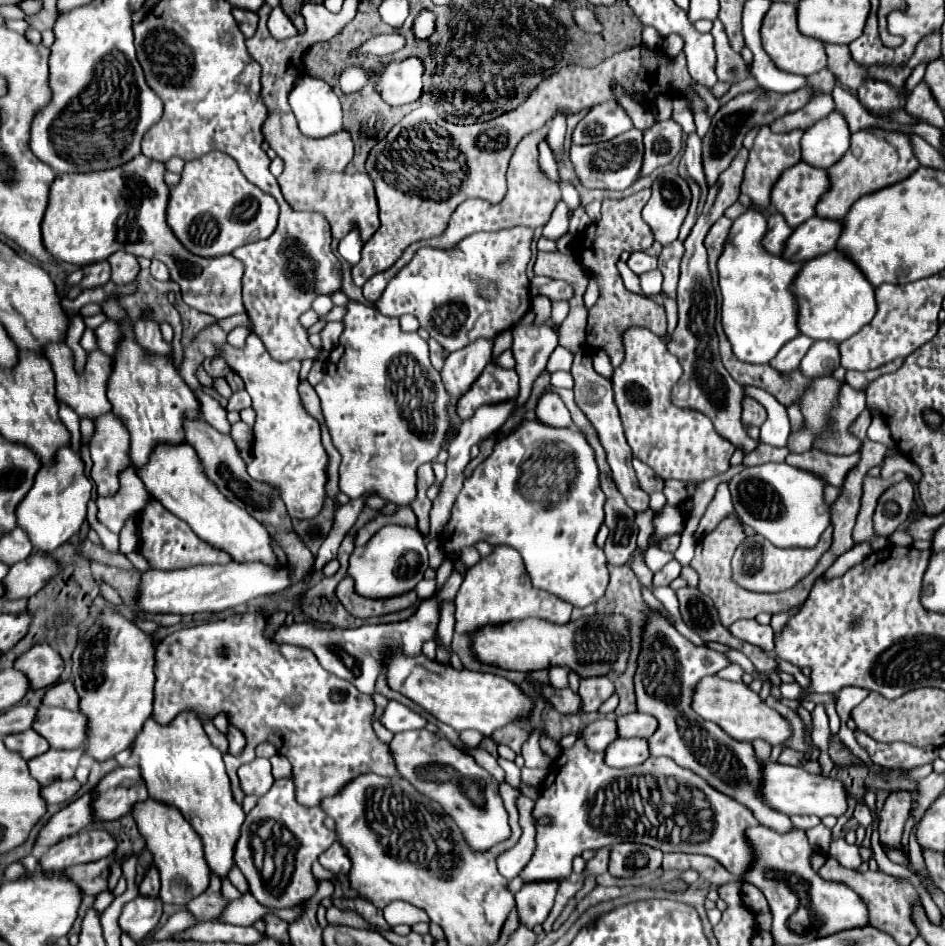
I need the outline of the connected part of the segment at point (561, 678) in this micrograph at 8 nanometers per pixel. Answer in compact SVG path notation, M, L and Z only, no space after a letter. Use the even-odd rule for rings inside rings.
M549 667L549 682L557 689L569 687L568 674L569 670L565 667Z

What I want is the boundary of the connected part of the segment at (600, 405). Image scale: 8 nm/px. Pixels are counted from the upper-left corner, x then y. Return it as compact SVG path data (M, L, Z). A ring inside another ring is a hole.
M585 351L575 353L571 375L573 375L573 381L575 381L575 387L573 387L575 403L587 415L587 419L593 423L593 427L599 433L599 441L601 441L601 445L603 445L603 449L607 453L607 463L609 463L609 467L613 471L613 481L615 481L619 493L625 497L627 505L633 511L645 511L649 507L649 495L639 487L635 471L631 467L631 449L629 449L629 445L625 441L625 435L623 435L623 427L621 427L621 419L619 419L619 413L617 413L617 405L613 403L611 381L605 379L603 375L599 375L593 369L591 355L585 353Z

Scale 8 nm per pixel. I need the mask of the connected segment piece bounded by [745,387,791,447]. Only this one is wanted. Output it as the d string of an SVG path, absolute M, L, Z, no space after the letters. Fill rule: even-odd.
M745 387L745 393L753 399L757 399L769 413L767 421L761 425L761 441L769 443L773 447L785 447L787 437L791 433L785 405L781 405L771 393L757 389L757 387Z

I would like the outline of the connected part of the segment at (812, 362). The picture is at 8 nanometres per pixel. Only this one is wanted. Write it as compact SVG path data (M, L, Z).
M815 341L801 359L799 371L807 379L815 379L833 373L835 367L839 367L839 345L833 345L831 341Z

